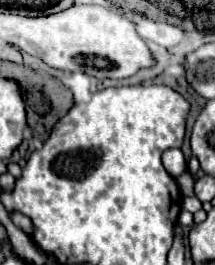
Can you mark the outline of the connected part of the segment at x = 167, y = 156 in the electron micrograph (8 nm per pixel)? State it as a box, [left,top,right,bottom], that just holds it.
[162,148,186,176]

